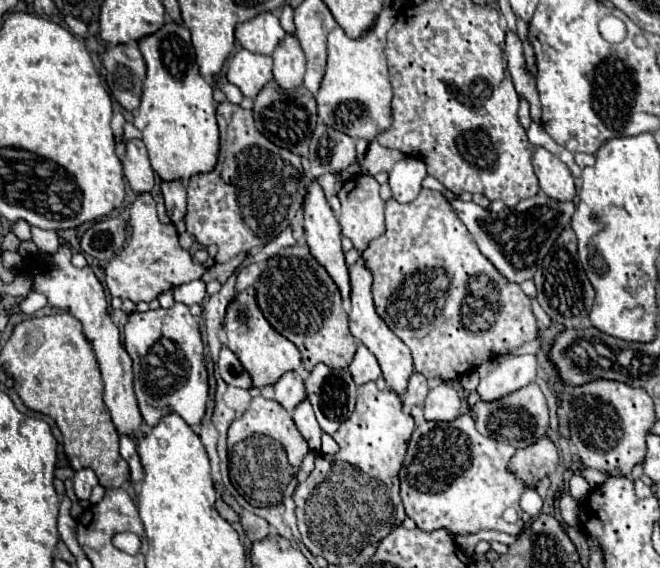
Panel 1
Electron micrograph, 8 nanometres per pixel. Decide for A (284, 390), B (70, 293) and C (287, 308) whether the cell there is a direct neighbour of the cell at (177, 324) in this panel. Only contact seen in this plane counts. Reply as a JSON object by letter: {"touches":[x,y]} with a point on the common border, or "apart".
{"A":"apart","B":{"touches":[132,373]},"C":"apart"}

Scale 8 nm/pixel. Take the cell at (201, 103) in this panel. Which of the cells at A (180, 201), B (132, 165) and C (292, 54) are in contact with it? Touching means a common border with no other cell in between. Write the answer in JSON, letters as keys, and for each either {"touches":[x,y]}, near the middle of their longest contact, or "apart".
{"A":{"touches":[173,179]},"B":{"touches":[148,156]},"C":"apart"}

